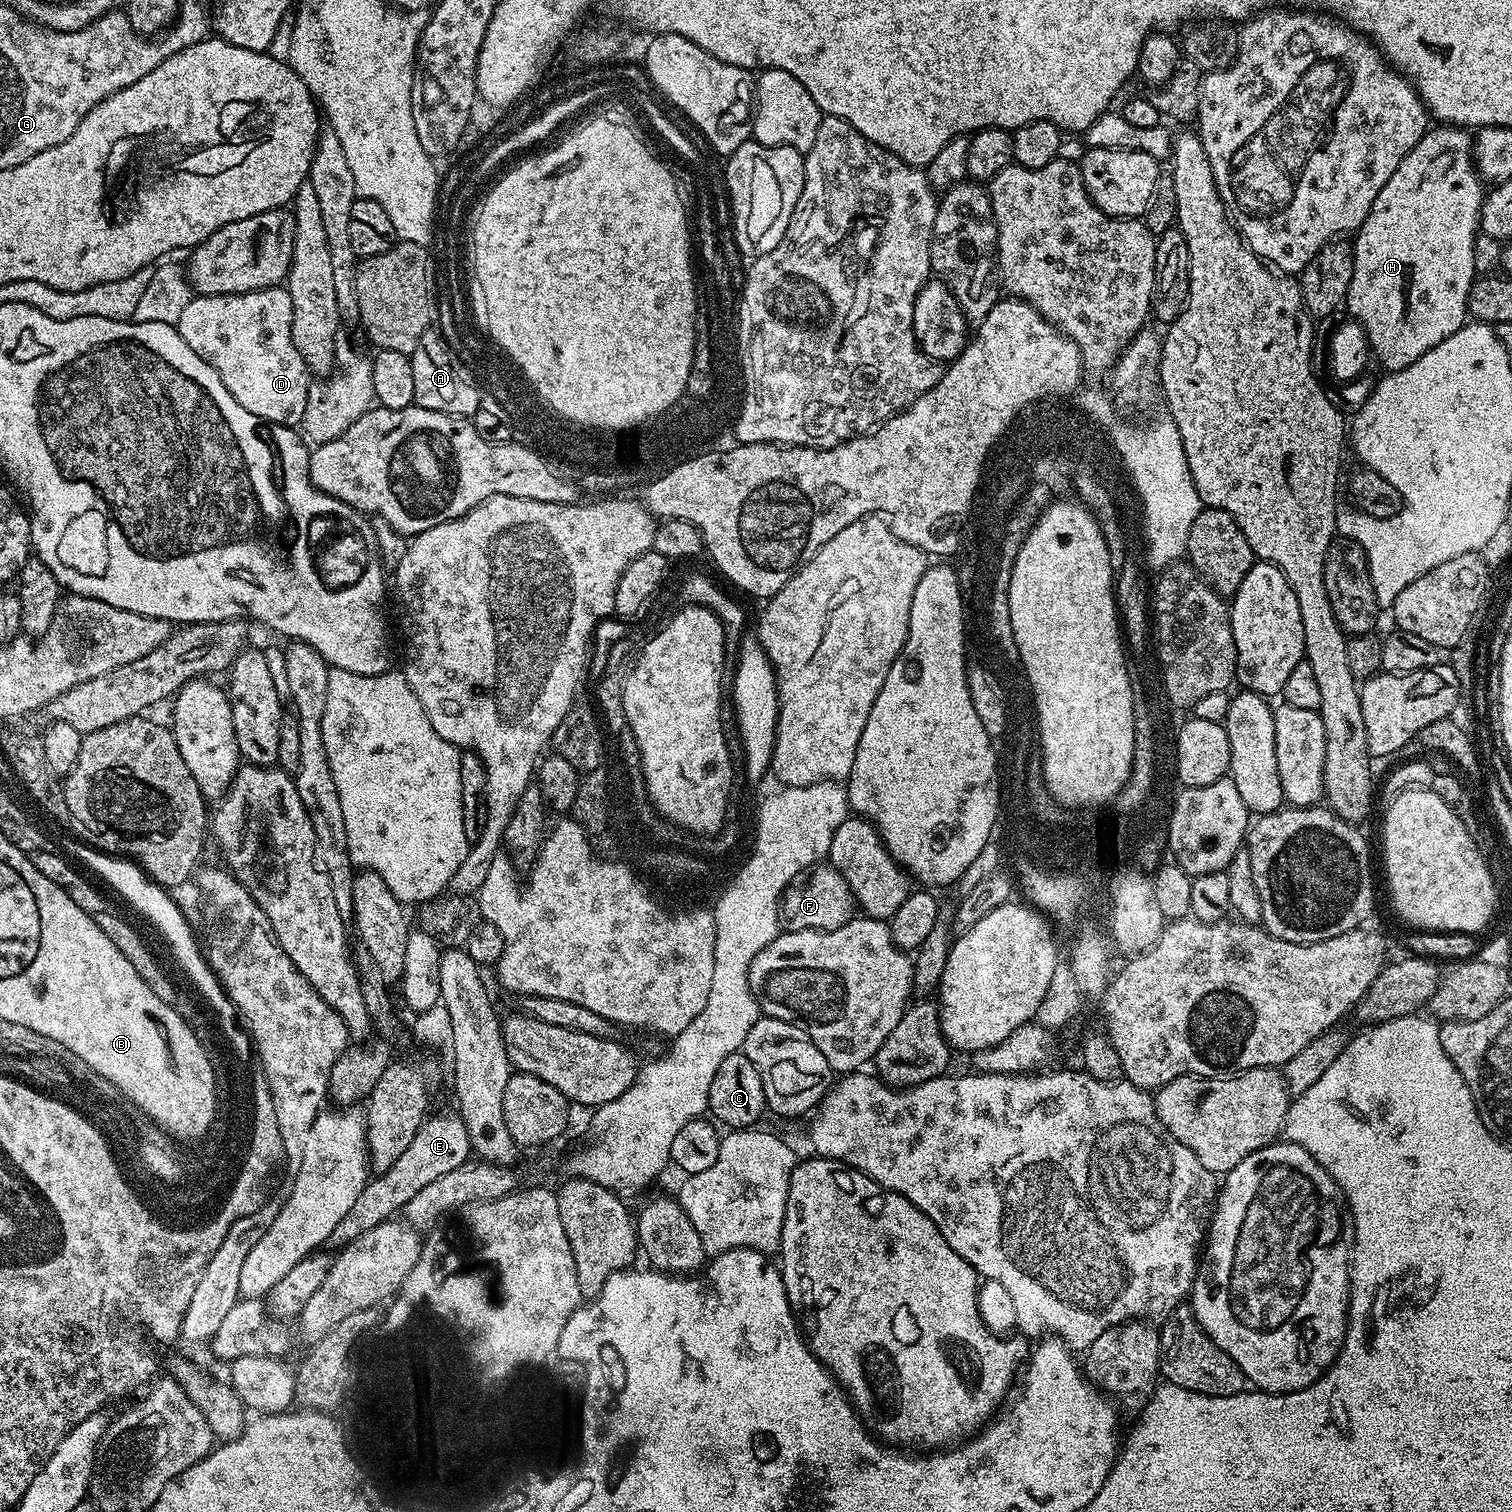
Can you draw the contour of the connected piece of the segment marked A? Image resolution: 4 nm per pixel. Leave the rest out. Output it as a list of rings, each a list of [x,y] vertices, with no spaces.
[[[435,327],[428,328],[418,341],[418,346],[414,346],[411,357],[414,366],[415,407],[438,410],[438,414],[461,418],[470,418],[480,409],[481,385],[471,370],[460,361],[456,351],[445,342],[443,331]]]

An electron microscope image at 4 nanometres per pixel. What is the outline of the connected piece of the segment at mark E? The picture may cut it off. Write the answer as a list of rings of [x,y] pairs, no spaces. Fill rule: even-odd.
[[[456,1114],[434,1116],[425,1121],[418,1134],[414,1136],[413,1142],[410,1142],[410,1146],[406,1148],[398,1161],[394,1162],[390,1170],[375,1175],[365,1184],[362,1193],[358,1194],[357,1201],[350,1206],[349,1213],[331,1231],[329,1240],[331,1247],[344,1247],[354,1238],[361,1237],[375,1226],[395,1217],[403,1211],[405,1205],[414,1198],[415,1194],[418,1194],[419,1190],[469,1161],[472,1149],[469,1132],[463,1119]]]

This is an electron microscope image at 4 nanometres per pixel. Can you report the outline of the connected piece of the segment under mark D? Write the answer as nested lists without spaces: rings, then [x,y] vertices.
[[[287,287],[259,289],[232,295],[193,295],[182,310],[176,329],[222,378],[222,386],[250,414],[269,424],[296,426],[304,419],[310,373],[292,341],[292,302]]]

